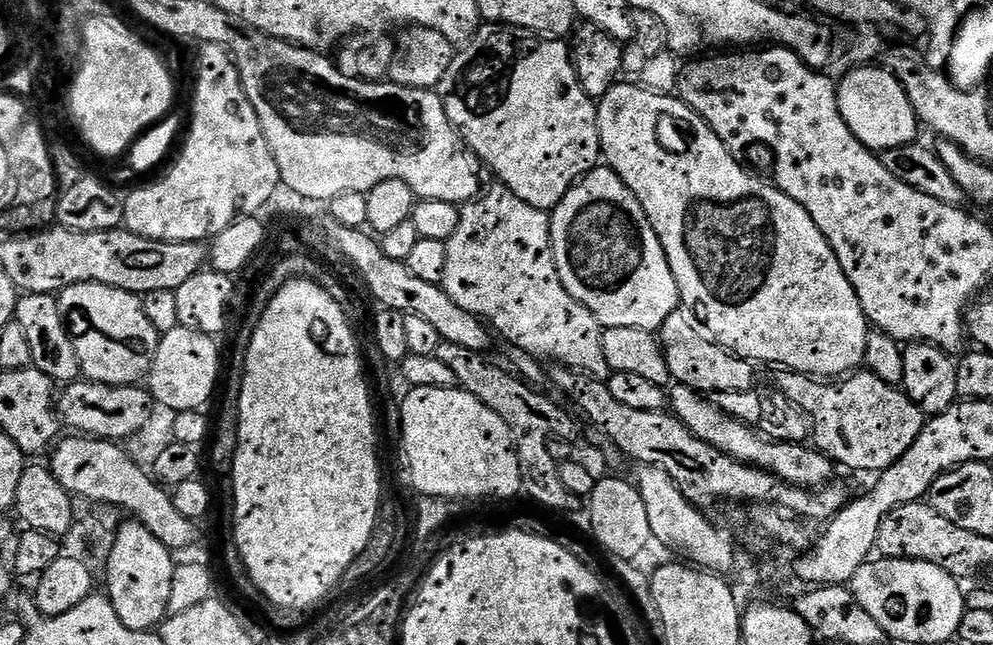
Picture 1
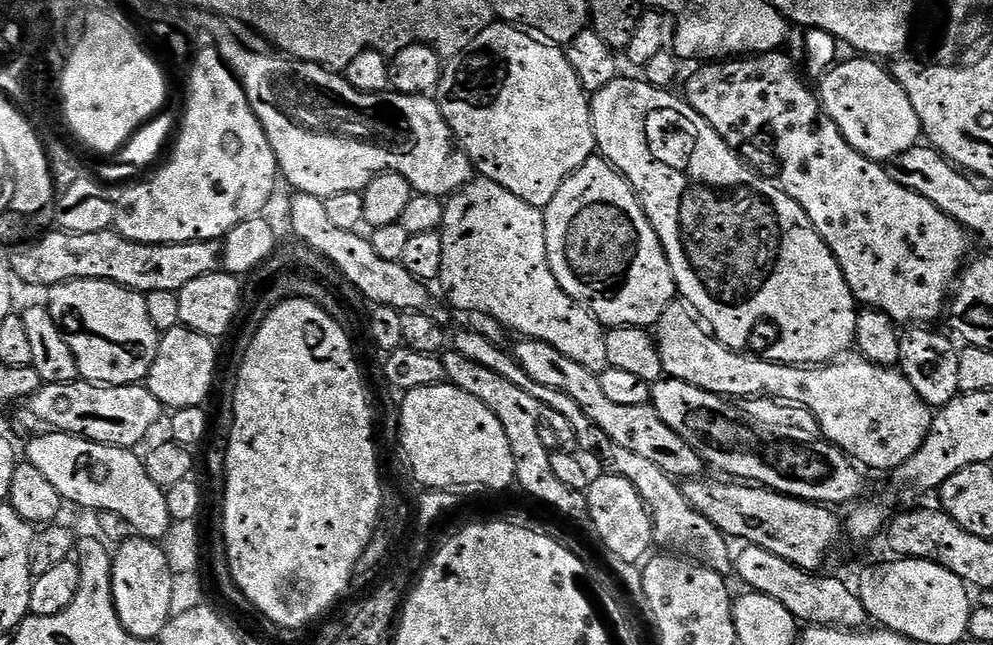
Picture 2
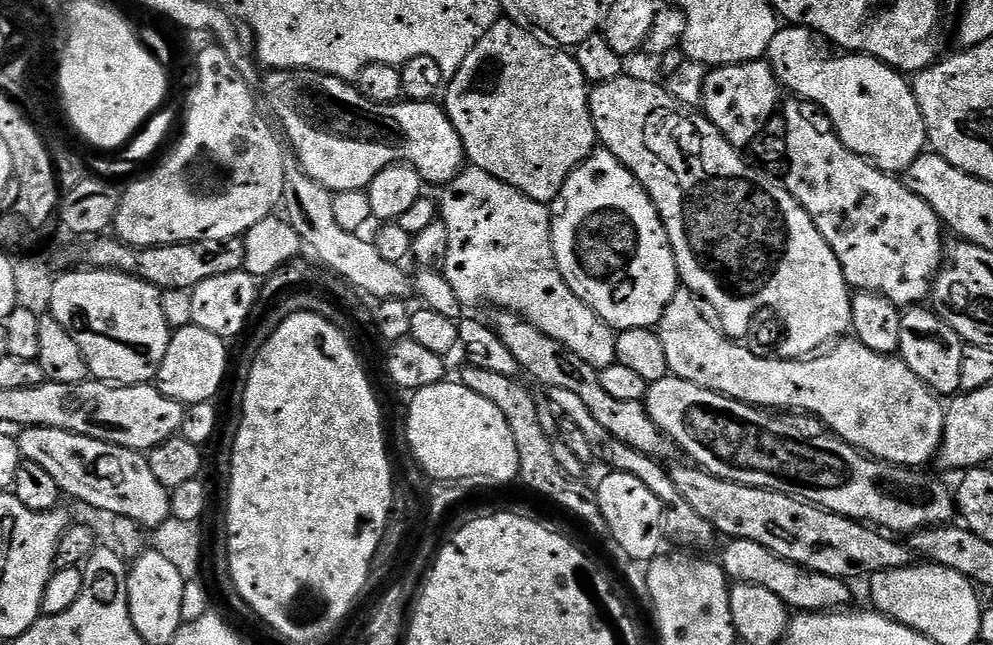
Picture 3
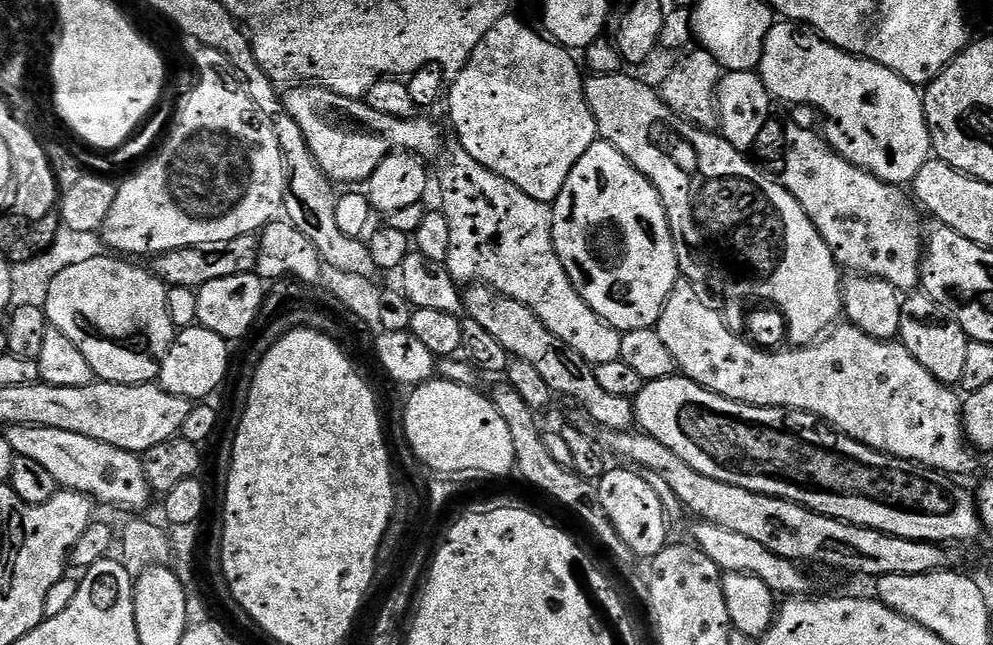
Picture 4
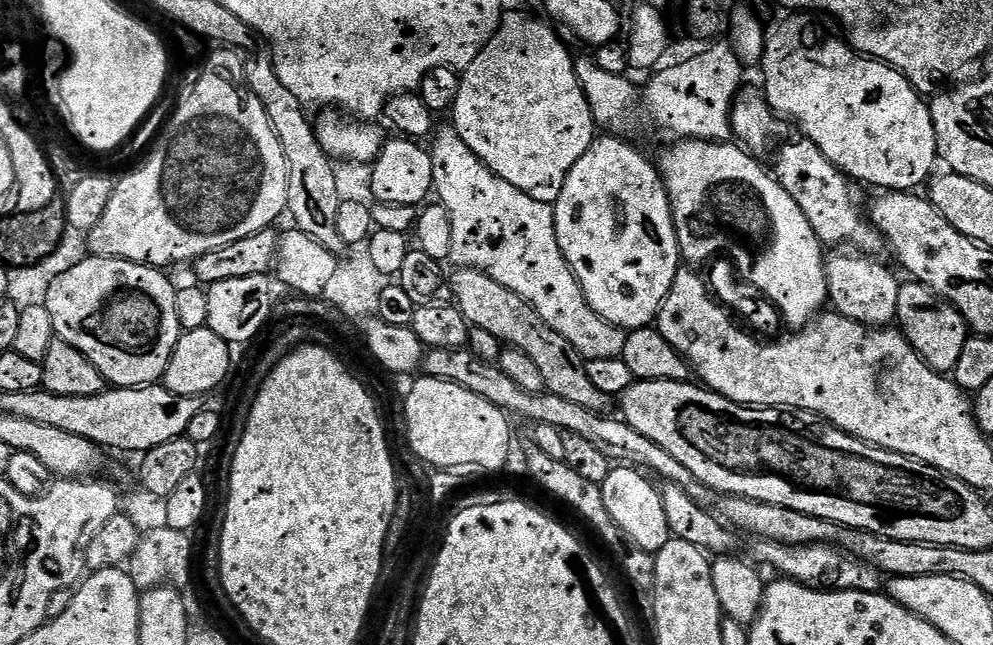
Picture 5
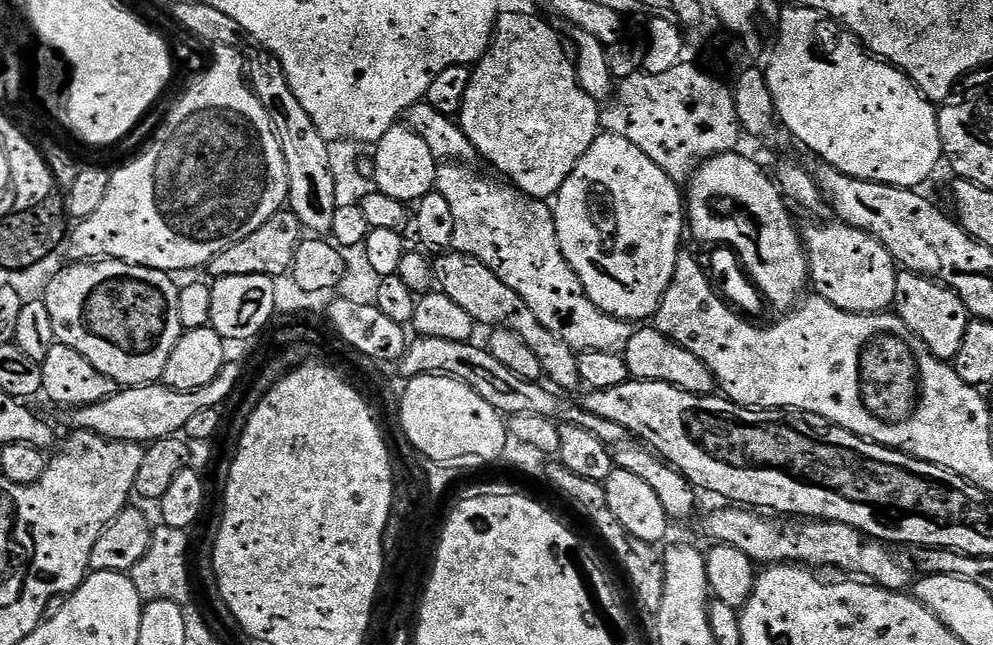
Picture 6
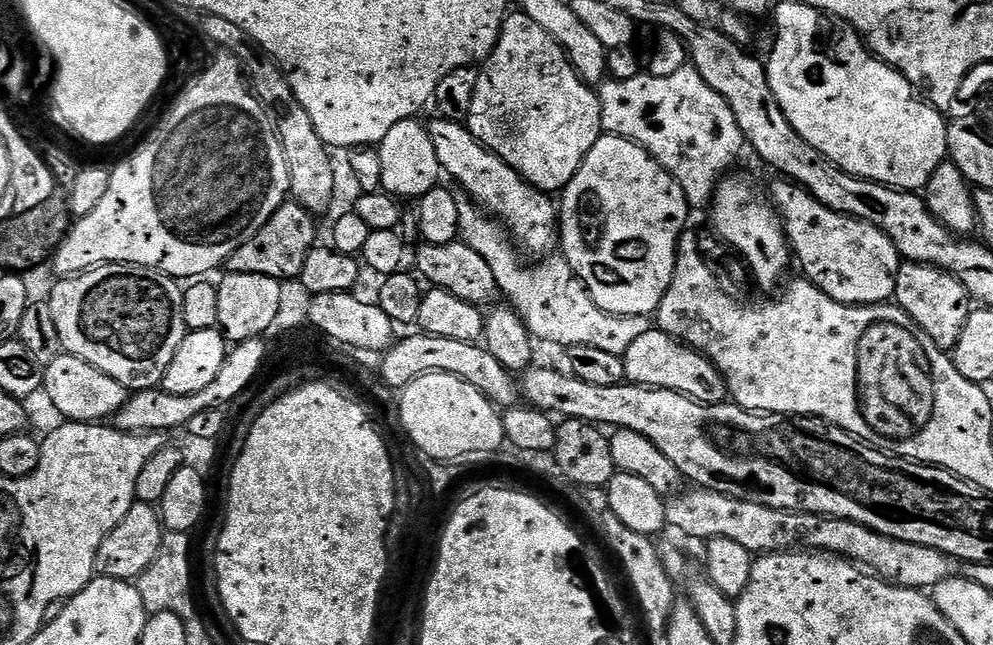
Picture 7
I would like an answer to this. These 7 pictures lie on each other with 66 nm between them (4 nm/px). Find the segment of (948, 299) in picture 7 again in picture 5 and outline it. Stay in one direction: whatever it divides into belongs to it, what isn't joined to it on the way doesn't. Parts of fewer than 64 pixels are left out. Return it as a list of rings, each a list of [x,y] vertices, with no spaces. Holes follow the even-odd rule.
[[[915,282],[901,283],[898,290],[898,310],[895,323],[899,331],[914,346],[914,350],[935,372],[955,373],[962,346],[966,346],[970,335],[968,323],[962,314],[948,301],[934,294],[924,284]]]

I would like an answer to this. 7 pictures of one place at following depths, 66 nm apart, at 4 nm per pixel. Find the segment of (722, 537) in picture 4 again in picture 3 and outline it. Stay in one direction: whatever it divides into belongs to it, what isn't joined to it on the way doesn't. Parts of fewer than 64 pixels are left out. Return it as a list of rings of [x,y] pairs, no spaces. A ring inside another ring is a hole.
[[[729,539],[725,544],[728,545],[725,546],[724,553],[718,556],[718,563],[729,581],[762,586],[762,590],[778,594],[778,598],[782,598],[789,609],[800,614],[844,610],[851,605],[848,603],[852,600],[852,592],[839,576],[823,576],[812,572],[809,568],[803,568],[774,554],[774,550],[766,550],[766,546],[758,546],[758,542]]]

